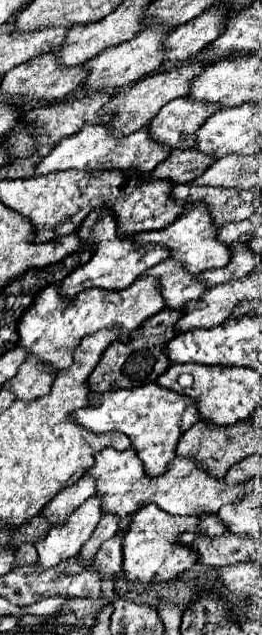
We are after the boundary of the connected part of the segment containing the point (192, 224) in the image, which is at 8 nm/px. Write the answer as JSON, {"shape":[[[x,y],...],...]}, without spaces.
{"shape":[[[187,202],[183,214],[175,222],[171,222],[169,226],[155,230],[155,232],[137,234],[135,244],[137,246],[155,244],[155,246],[167,248],[171,258],[181,262],[183,268],[191,274],[201,274],[211,268],[223,268],[229,262],[229,248],[217,240],[217,228],[211,222],[211,218],[207,218],[207,210],[203,210],[203,206],[191,206],[191,202]]]}

